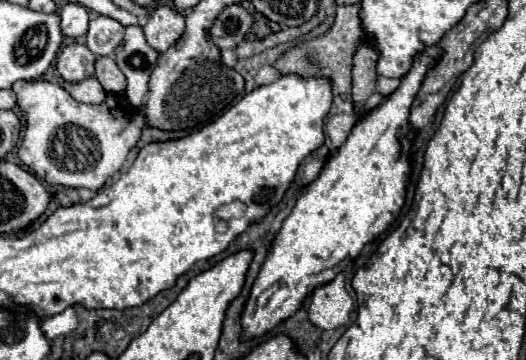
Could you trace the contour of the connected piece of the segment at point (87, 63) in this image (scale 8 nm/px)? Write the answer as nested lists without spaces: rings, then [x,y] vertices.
[[[72,42],[60,50],[56,68],[64,80],[80,82],[92,74],[94,62],[96,62],[96,56],[84,44]]]

